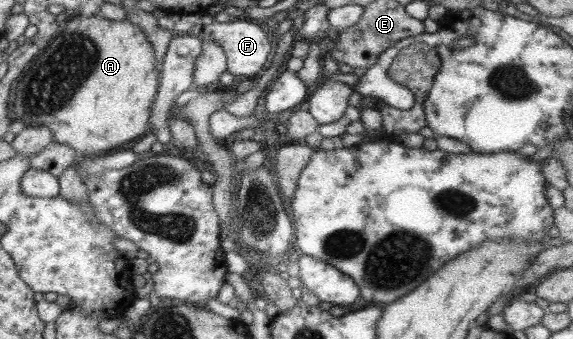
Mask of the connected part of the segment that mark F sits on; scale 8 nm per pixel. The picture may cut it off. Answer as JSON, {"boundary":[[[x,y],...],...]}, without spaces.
{"boundary":[[[239,18],[231,22],[216,22],[200,26],[202,30],[196,37],[204,40],[213,40],[218,46],[223,48],[228,60],[227,72],[235,76],[257,77],[258,72],[264,68],[268,54],[272,52],[272,42],[260,26],[246,18]]]}

